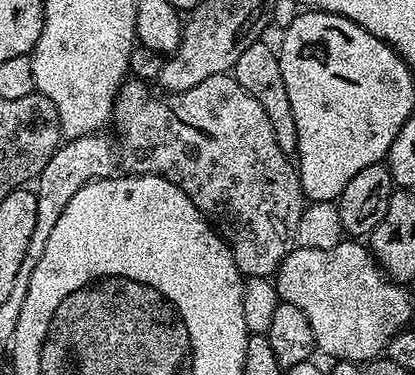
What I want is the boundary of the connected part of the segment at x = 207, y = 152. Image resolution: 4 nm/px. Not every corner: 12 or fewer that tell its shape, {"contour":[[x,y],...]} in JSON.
{"contour":[[232,74],[113,99],[126,173],[178,184],[242,277],[272,277],[305,192]]}

